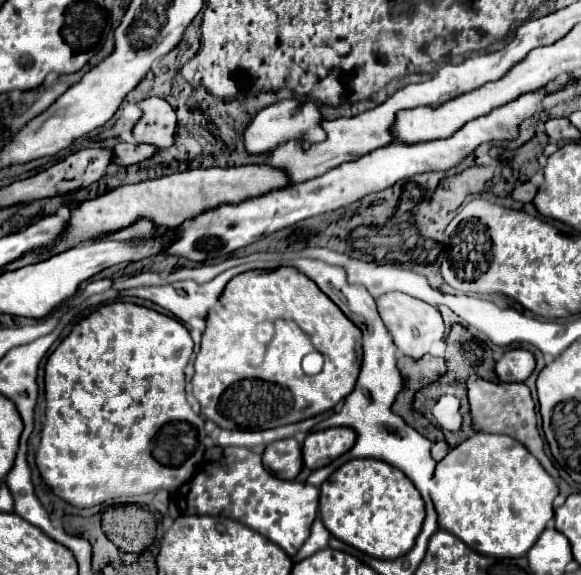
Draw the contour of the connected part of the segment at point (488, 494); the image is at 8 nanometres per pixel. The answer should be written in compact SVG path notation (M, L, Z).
M477 433L437 463L429 495L439 515L439 527L459 537L475 553L521 557L553 519L557 485L519 441L507 435Z

